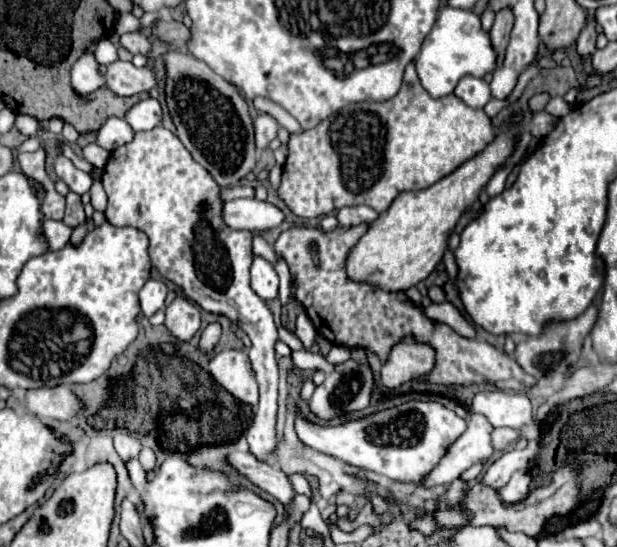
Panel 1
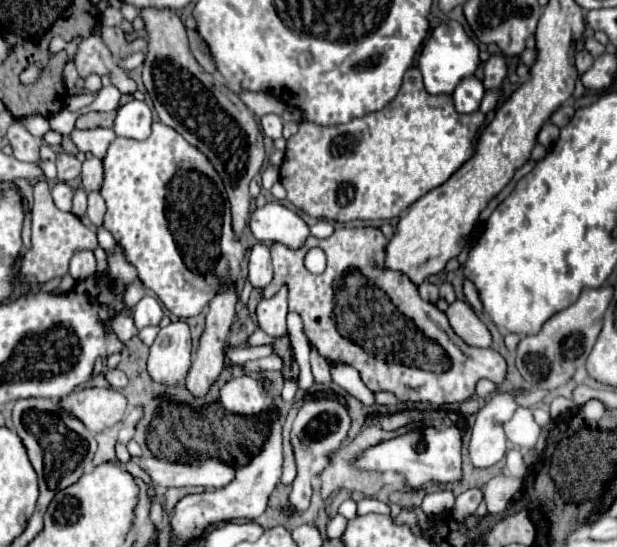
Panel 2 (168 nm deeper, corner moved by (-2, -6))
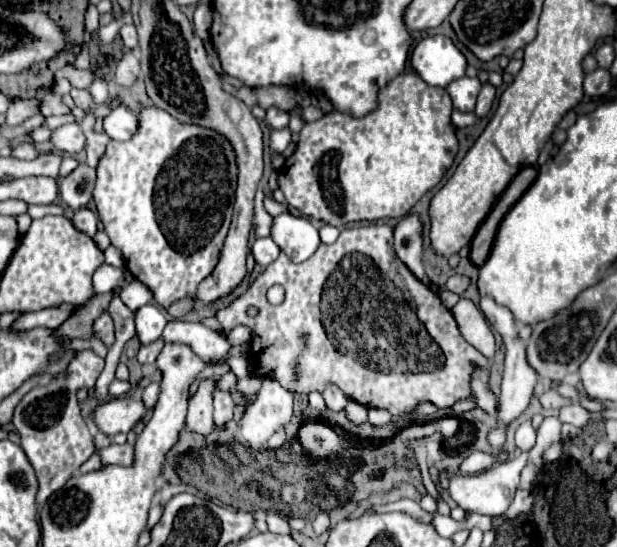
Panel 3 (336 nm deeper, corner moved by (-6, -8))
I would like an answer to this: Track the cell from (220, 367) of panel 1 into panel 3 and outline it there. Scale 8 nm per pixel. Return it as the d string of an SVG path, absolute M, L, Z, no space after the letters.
M263 380L257 400L245 408L239 422L237 438L243 444L265 444L279 428L285 428L293 416L293 394L281 388L275 380Z

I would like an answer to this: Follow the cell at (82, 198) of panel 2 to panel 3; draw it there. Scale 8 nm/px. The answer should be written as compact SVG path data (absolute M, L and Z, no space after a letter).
M89 208L77 210L75 216L71 218L71 222L73 222L73 226L75 226L77 230L85 232L85 234L91 236L91 238L93 238L95 232L97 232L97 214L95 214L93 210L89 210Z

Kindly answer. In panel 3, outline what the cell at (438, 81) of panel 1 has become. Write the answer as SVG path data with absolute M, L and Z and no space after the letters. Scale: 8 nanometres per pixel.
M445 36L423 38L409 58L413 70L429 86L447 86L449 82L463 78L467 60Z

